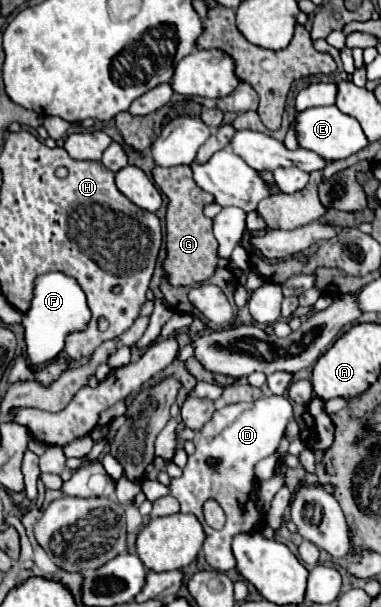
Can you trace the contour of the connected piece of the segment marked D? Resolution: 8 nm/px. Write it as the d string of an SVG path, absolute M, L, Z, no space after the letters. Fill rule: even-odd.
M261 397L253 403L235 403L227 405L213 413L211 421L195 437L195 453L189 455L189 461L179 479L171 479L171 495L181 503L181 513L193 513L203 529L203 557L217 571L229 571L235 567L235 557L231 557L231 541L237 533L261 531L265 521L263 513L257 507L257 479L253 467L259 459L275 453L279 441L283 439L285 425L293 417L291 401L285 397ZM215 459L217 465L209 465L207 461ZM213 497L225 511L227 523L223 529L215 531L207 527L203 519L203 503Z

